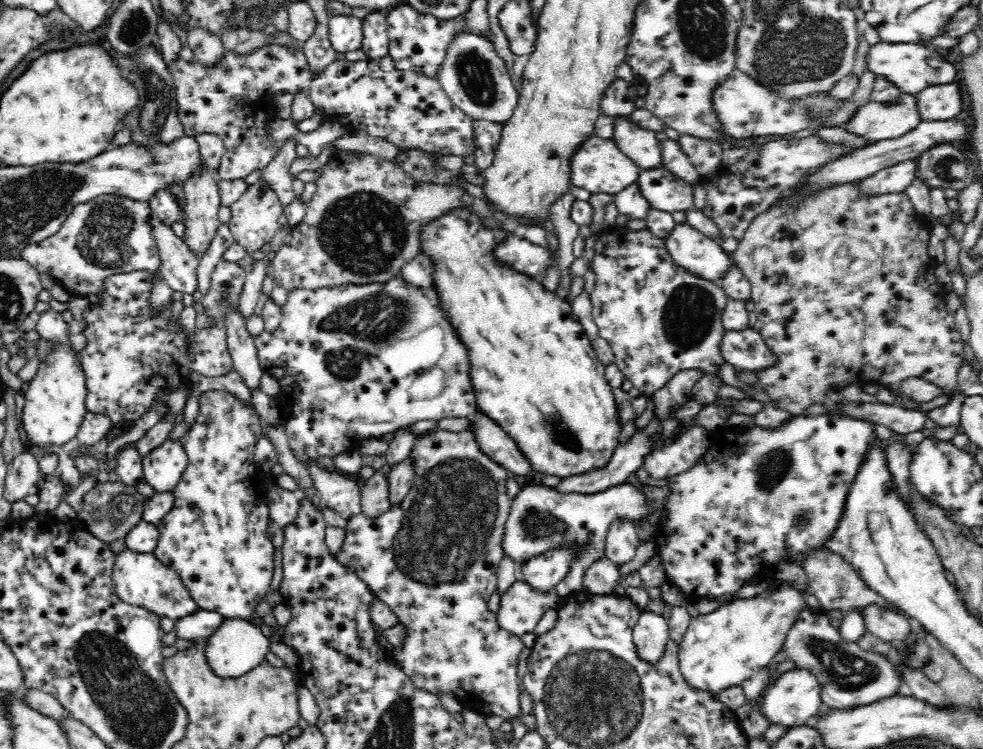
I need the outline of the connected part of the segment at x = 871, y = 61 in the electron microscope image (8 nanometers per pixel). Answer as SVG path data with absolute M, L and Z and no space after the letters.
M878 42L870 45L866 54L866 68L876 77L896 85L904 93L915 95L927 86L950 84L957 81L956 69L951 60L945 59L934 48L914 43Z

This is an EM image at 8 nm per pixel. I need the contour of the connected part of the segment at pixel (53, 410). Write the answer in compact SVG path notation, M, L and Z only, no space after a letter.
M49 309L40 313L35 329L41 338L44 338L46 342L52 344L52 352L44 356L44 360L42 360L40 366L38 366L36 376L32 378L28 390L25 392L26 403L22 412L23 433L26 443L30 445L48 448L52 445L62 447L78 435L85 417L88 414L86 402L88 399L87 375L83 368L80 351L76 350L76 348L72 346L72 342L70 342L70 334L72 334L76 328L70 327L70 325L68 326L58 311Z

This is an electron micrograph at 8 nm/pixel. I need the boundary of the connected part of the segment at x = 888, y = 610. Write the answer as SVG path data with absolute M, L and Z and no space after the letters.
M877 604L862 607L866 617L866 630L888 643L904 640L909 631L906 615L893 607L878 606Z

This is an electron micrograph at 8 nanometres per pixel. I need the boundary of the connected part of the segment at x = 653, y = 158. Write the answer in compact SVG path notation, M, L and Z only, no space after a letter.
M614 115L613 141L640 171L662 164L660 141L656 133L642 128L630 115Z

